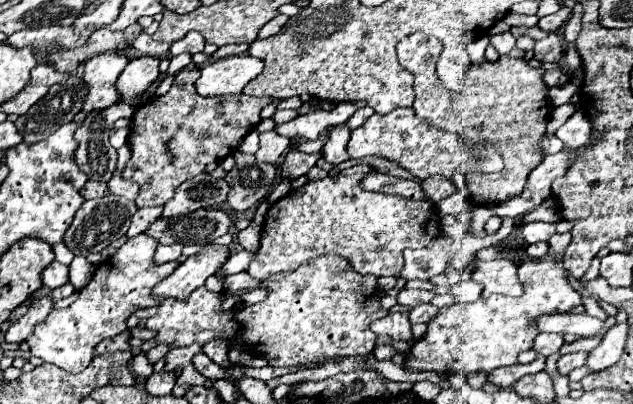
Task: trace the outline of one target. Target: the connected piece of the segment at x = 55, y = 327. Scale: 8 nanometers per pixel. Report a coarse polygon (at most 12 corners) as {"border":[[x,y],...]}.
{"border":[[142,233],[100,263],[70,307],[26,339],[30,355],[68,373],[90,365],[102,339],[134,311],[160,305]]}

